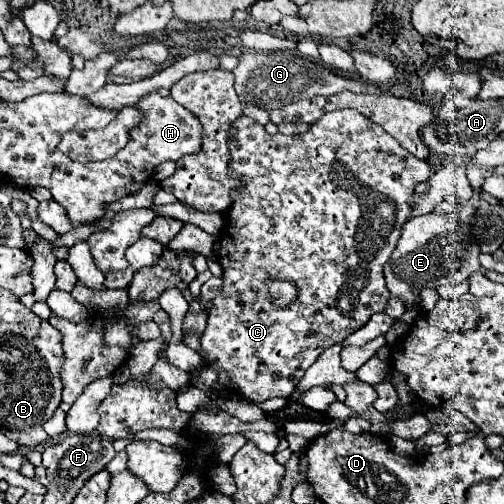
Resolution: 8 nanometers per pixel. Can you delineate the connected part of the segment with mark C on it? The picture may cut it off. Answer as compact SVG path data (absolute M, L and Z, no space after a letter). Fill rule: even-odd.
M341 109L325 113L317 123L311 125L311 129L303 135L269 135L259 123L255 123L251 117L239 117L233 127L229 129L229 149L231 149L231 173L245 177L245 187L233 193L233 205L229 209L227 225L221 233L221 249L219 249L219 263L223 265L223 291L219 297L213 299L213 307L207 311L207 327L201 337L201 355L203 365L211 367L219 375L221 385L229 385L235 381L235 391L243 395L245 399L253 403L267 401L271 397L289 397L293 389L297 387L297 381L303 377L303 373L317 361L317 357L329 349L335 343L341 343L347 335L361 329L373 313L383 313L389 303L389 289L383 279L383 265L391 257L403 223L411 217L411 205L413 205L413 189L421 181L429 181L431 167L427 161L417 159L407 149L399 145L395 137L391 137L379 123L373 123L369 117L361 115L353 109ZM269 279L289 279L291 283L297 283L297 299L289 303L289 307L273 307L273 299L269 299L269 289L265 283Z

